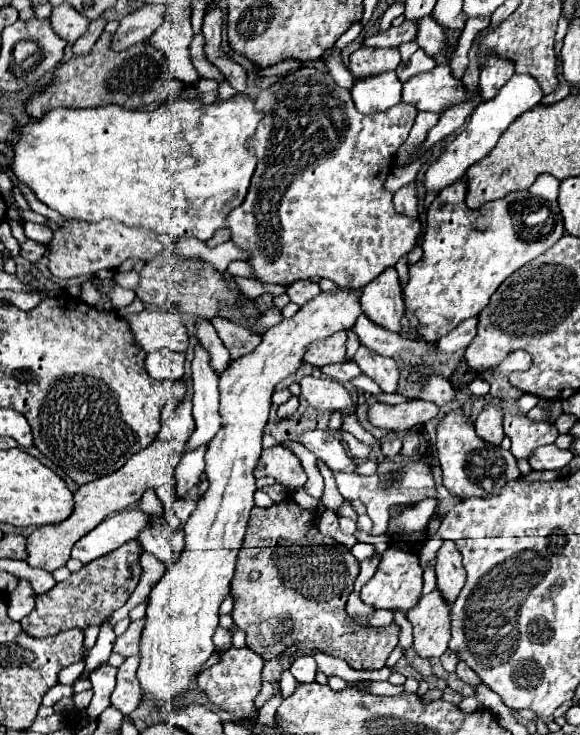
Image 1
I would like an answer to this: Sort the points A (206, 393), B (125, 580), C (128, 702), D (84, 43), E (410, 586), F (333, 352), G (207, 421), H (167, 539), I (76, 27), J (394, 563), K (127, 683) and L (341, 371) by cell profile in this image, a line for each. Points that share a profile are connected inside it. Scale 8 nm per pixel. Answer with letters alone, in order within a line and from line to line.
A G
B
C K
D
E J
F
H
I
L

